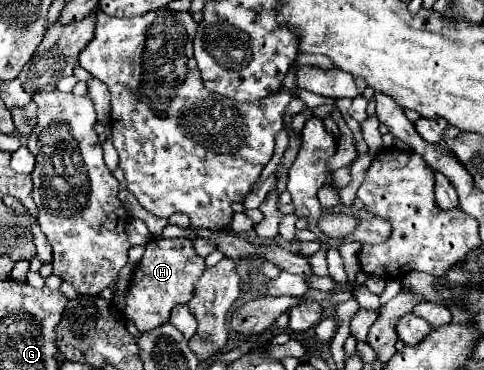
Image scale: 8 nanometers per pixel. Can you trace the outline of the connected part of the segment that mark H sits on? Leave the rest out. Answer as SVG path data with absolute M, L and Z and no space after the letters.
M151 239L137 265L137 271L133 271L133 281L125 293L123 311L141 333L147 333L167 323L175 305L189 303L195 283L203 271L205 261L195 253L191 239Z

